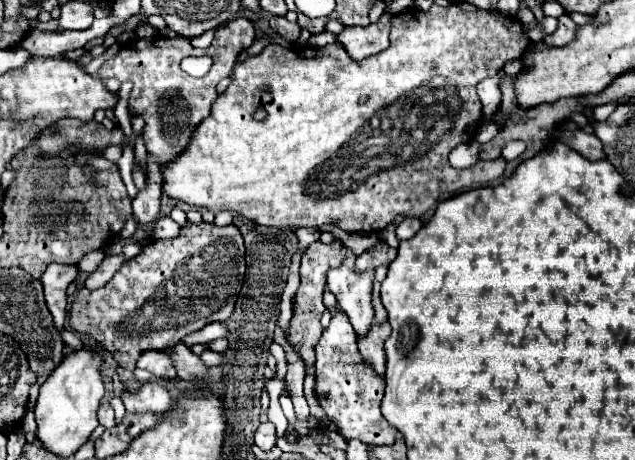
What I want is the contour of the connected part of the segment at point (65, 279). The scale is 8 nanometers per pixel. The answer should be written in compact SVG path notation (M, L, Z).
M50 264L40 278L44 286L44 296L50 314L54 316L54 328L58 332L64 330L64 320L66 320L66 288L76 282L80 276L80 270L76 264Z

